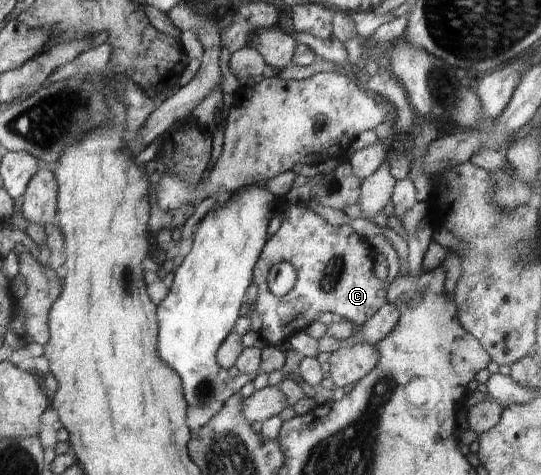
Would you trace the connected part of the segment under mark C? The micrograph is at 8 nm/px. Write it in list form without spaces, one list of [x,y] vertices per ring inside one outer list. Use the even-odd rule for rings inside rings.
[[[304,202],[289,204],[287,210],[281,214],[281,218],[279,230],[267,239],[265,248],[257,260],[252,280],[258,286],[258,295],[252,308],[261,314],[263,320],[259,333],[267,345],[278,347],[299,330],[303,330],[317,320],[319,312],[333,312],[336,318],[347,319],[355,325],[362,325],[387,302],[387,287],[383,286],[384,282],[377,278],[373,271],[375,253],[368,244],[368,240],[357,234],[349,224],[333,226]],[[277,262],[291,262],[293,268],[297,270],[297,282],[293,290],[282,297],[275,296],[268,287],[269,268]]]

